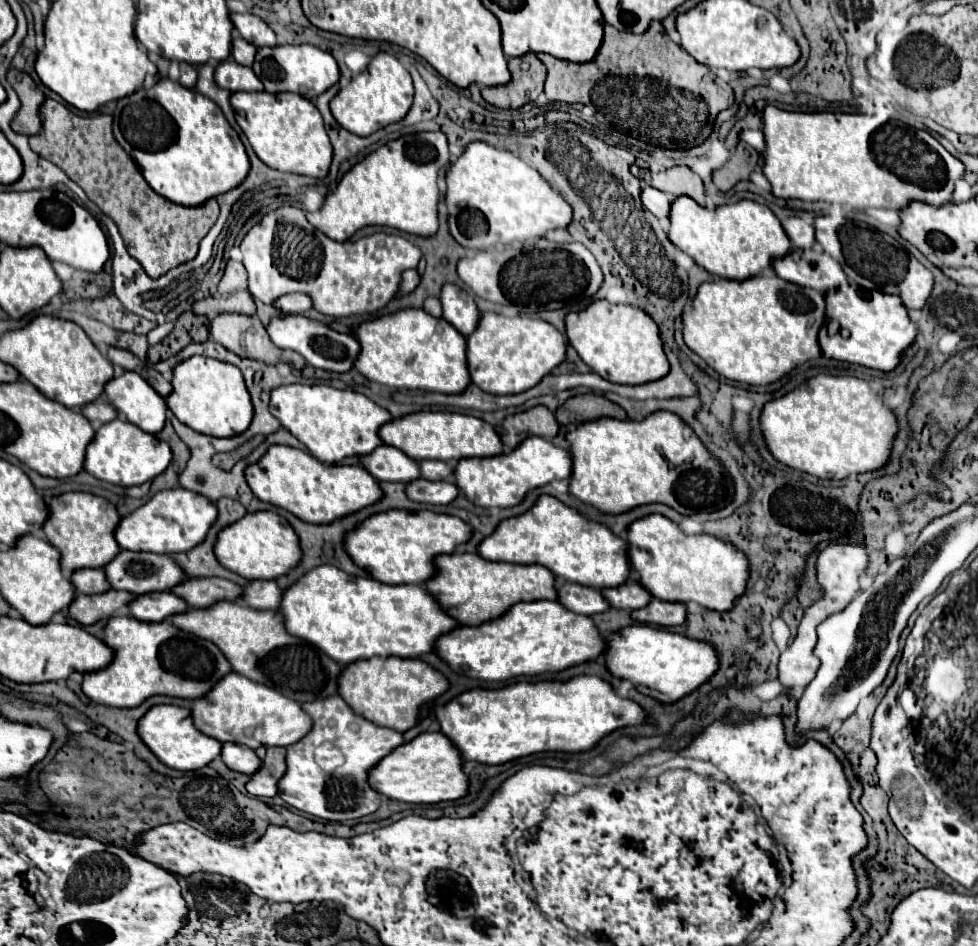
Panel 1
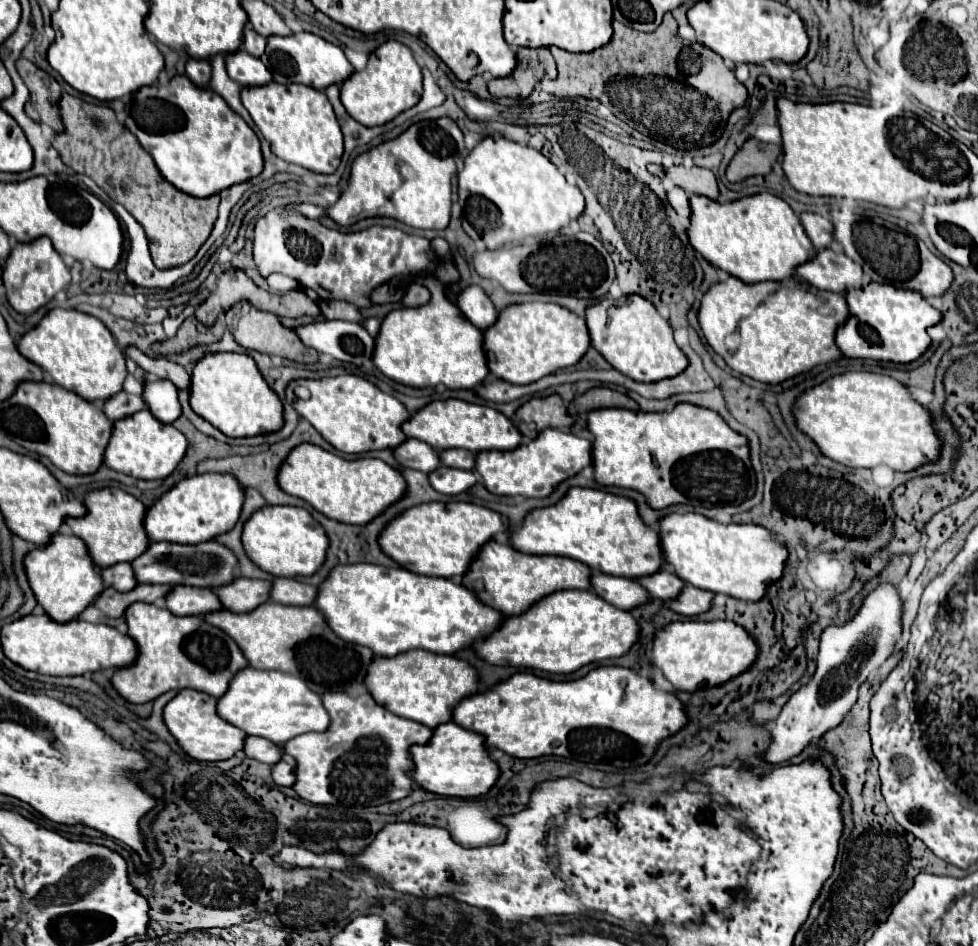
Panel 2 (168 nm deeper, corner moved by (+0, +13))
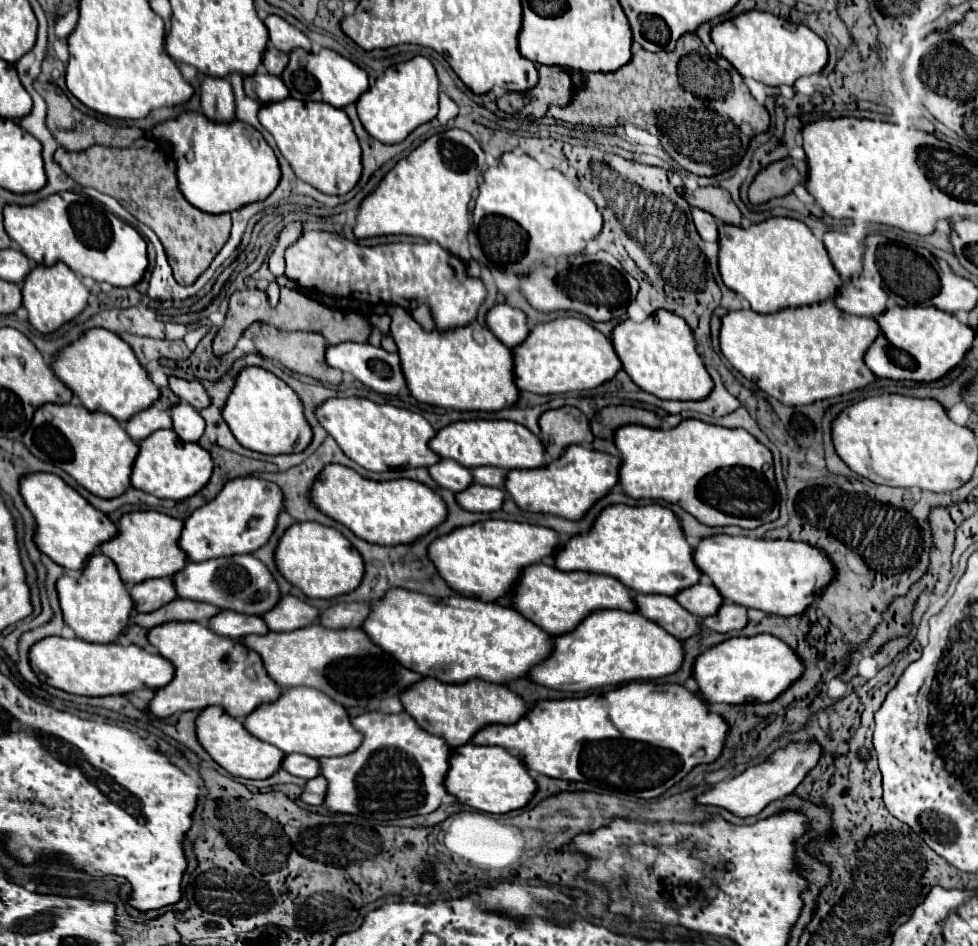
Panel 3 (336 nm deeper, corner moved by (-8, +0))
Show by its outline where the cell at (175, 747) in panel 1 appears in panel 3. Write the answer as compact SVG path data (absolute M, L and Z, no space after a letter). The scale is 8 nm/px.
M207 707L197 719L197 737L207 753L231 775L245 779L269 779L281 769L285 753L257 737L253 737L239 719L233 719L223 711L223 707Z

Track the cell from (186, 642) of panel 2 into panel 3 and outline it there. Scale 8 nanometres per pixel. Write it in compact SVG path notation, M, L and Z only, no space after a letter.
M165 623L149 631L149 641L159 653L169 659L177 671L169 685L159 689L149 703L149 709L157 717L169 717L183 711L201 711L211 705L221 705L235 719L245 719L257 709L257 705L273 703L279 699L279 685L269 679L261 657L245 647L241 641L225 639L201 623Z

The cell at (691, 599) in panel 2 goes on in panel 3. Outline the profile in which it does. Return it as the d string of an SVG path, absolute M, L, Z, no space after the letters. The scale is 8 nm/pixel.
M725 603L719 609L719 615L713 615L709 619L703 619L705 627L719 631L719 633L727 633L727 631L739 631L749 623L747 617L747 609L741 605L733 605L733 603Z

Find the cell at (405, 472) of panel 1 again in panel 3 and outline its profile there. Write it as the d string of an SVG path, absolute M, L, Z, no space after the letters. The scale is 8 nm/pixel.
M441 459L441 463L429 467L429 473L439 483L439 487L445 487L453 493L461 493L473 483L471 469L465 469L453 459Z

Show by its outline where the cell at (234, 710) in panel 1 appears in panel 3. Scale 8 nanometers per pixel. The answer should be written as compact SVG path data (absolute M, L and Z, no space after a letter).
M291 687L281 693L275 703L261 705L245 719L245 727L253 731L257 739L263 739L281 751L289 753L303 753L309 757L335 757L335 755L349 755L359 745L363 735L351 725L347 709L337 705L325 693L309 687Z

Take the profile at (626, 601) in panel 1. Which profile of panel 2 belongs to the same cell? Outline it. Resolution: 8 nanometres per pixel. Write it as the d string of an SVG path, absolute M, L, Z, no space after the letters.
M661 566L655 574L649 574L649 576L641 576L637 578L637 582L655 598L661 598L661 600L671 600L675 598L681 588L685 586L683 580L679 580L675 576L675 572L671 570L671 566Z

